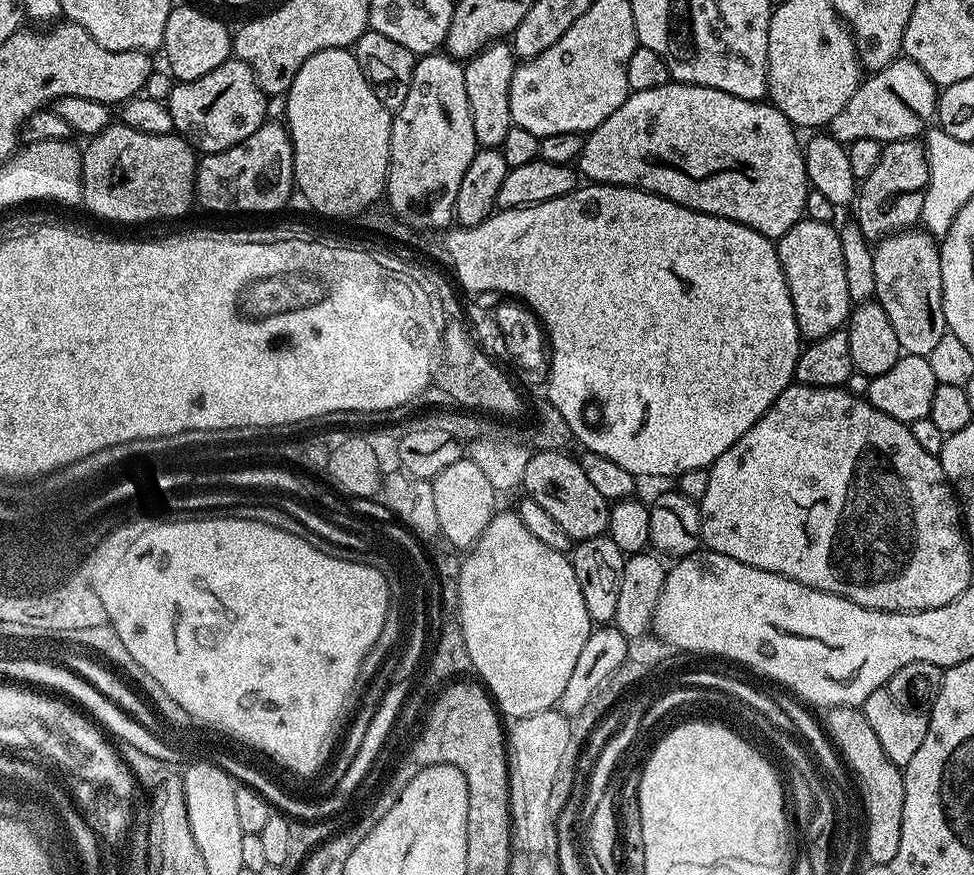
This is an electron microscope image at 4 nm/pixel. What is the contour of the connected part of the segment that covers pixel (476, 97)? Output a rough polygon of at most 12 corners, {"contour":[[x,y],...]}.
{"contour":[[511,43],[464,64],[474,138],[500,148],[514,127]]}

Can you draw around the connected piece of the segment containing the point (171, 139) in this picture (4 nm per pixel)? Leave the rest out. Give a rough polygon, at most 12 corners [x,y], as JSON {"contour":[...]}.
{"contour":[[112,122],[83,149],[83,207],[144,224],[196,200],[183,136]]}

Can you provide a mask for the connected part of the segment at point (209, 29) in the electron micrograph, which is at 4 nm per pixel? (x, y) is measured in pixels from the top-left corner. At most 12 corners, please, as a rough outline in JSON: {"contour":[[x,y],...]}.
{"contour":[[177,3],[162,56],[176,82],[233,55],[233,29]]}

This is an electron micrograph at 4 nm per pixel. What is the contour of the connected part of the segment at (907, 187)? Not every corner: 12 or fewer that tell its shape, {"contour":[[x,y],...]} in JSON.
{"contour":[[893,140],[859,185],[854,222],[870,242],[920,224],[928,156]]}

